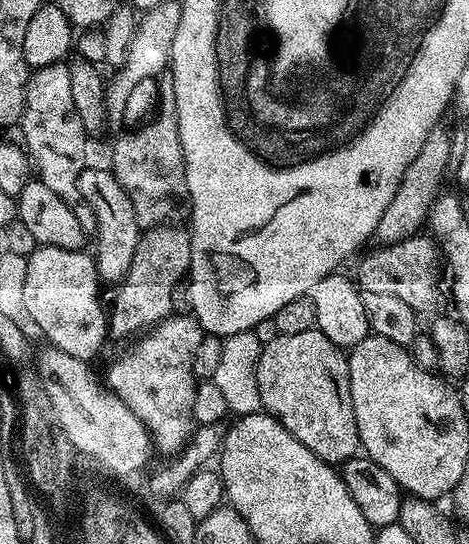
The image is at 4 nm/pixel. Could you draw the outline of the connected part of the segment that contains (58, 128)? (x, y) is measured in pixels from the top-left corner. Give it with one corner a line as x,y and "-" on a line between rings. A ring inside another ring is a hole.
68,62
39,67
30,74
25,90
25,112
21,115
19,130
25,138
24,150
35,164
35,171
41,183
59,193
63,201
72,205
75,218
78,219
86,237
96,236
95,209
91,209
91,205
82,201
77,188
77,179
87,166
85,154
89,151
90,140
83,129
83,121
79,121
79,113
75,113

